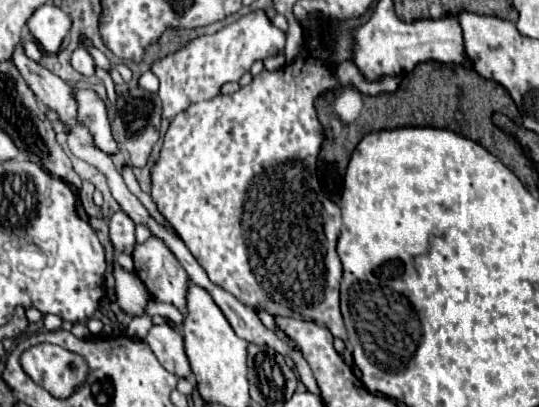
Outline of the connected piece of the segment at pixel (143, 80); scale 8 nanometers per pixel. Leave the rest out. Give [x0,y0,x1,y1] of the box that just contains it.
[139,71,159,93]

